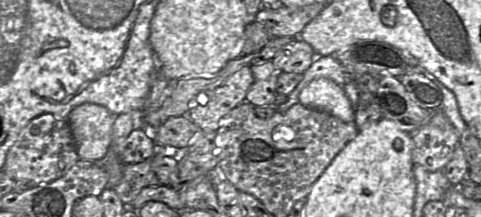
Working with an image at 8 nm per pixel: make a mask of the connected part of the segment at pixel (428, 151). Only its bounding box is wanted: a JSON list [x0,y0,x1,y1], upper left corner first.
[410,109,460,171]

